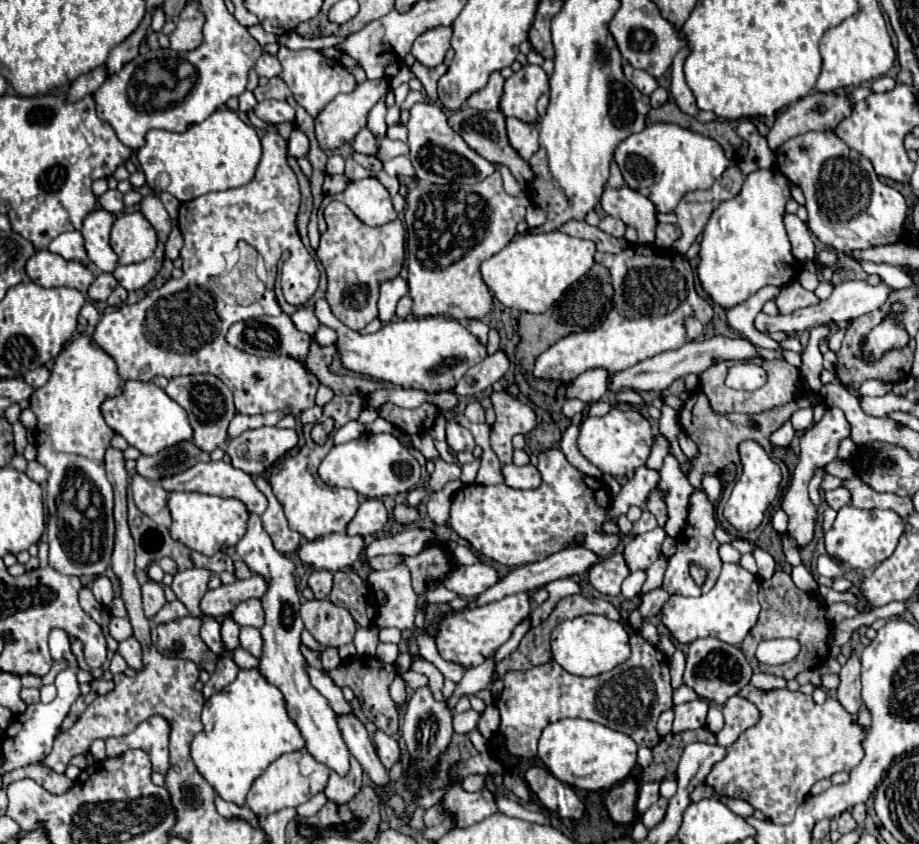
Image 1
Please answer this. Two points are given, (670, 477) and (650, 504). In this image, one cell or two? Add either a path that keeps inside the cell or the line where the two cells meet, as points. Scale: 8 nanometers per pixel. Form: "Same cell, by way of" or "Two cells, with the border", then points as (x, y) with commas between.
Two cells, with the border (658, 487), (665, 493), (664, 502), (667, 505), (668, 512), (668, 520), (665, 524), (665, 528), (663, 528)

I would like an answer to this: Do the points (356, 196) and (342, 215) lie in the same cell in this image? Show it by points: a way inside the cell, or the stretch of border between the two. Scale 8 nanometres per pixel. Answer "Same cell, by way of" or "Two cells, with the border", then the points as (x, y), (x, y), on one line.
Two cells, with the border (333, 198), (345, 203), (365, 225), (373, 227), (385, 225), (385, 223), (400, 217)

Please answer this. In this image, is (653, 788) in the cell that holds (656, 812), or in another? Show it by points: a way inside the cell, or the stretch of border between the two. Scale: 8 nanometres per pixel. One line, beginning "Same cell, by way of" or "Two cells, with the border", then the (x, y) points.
Two cells, with the border (639, 817), (641, 815), (644, 815), (644, 812), (647, 812), (649, 810), (649, 807), (651, 807), (651, 805), (654, 805), (660, 799), (660, 797)

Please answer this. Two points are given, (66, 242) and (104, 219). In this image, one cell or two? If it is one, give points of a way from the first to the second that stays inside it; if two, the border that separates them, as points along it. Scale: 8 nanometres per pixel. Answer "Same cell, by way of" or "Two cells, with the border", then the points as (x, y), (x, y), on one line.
Two cells, with the border (80, 230), (84, 237), (85, 249), (87, 250), (87, 255), (89, 256), (91, 265)

